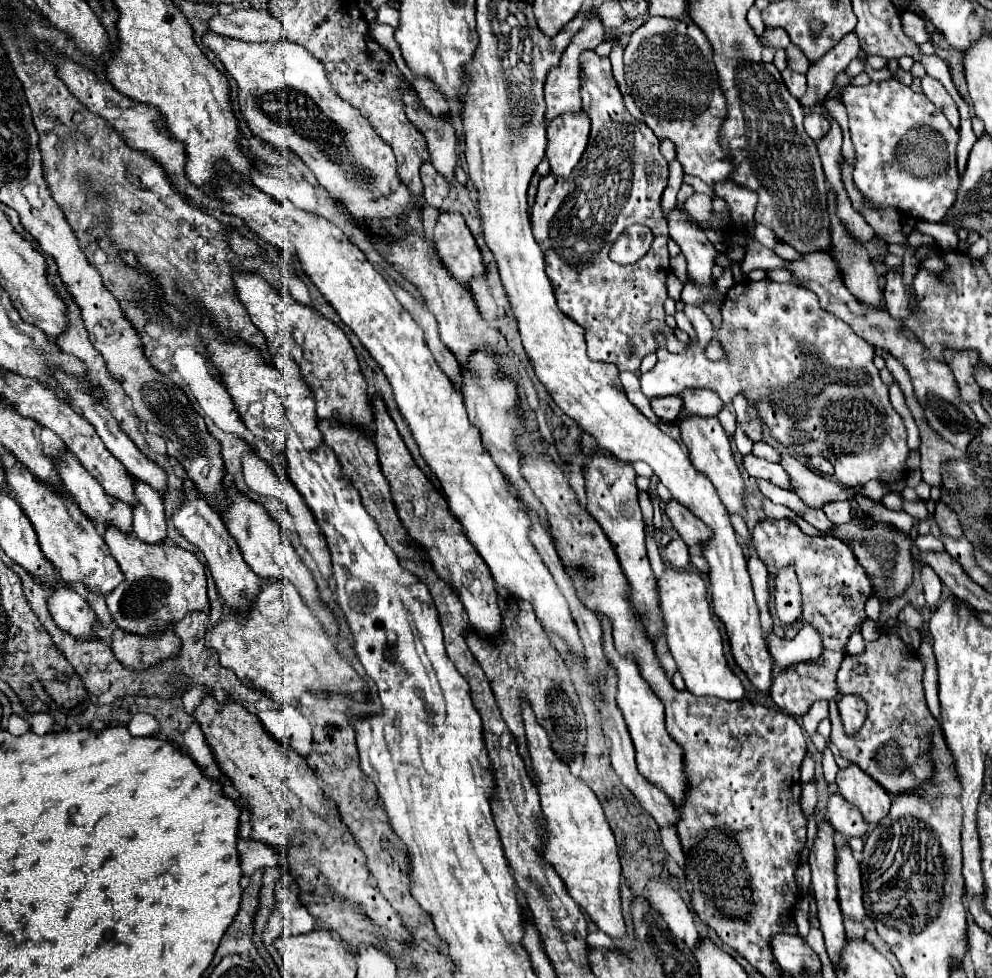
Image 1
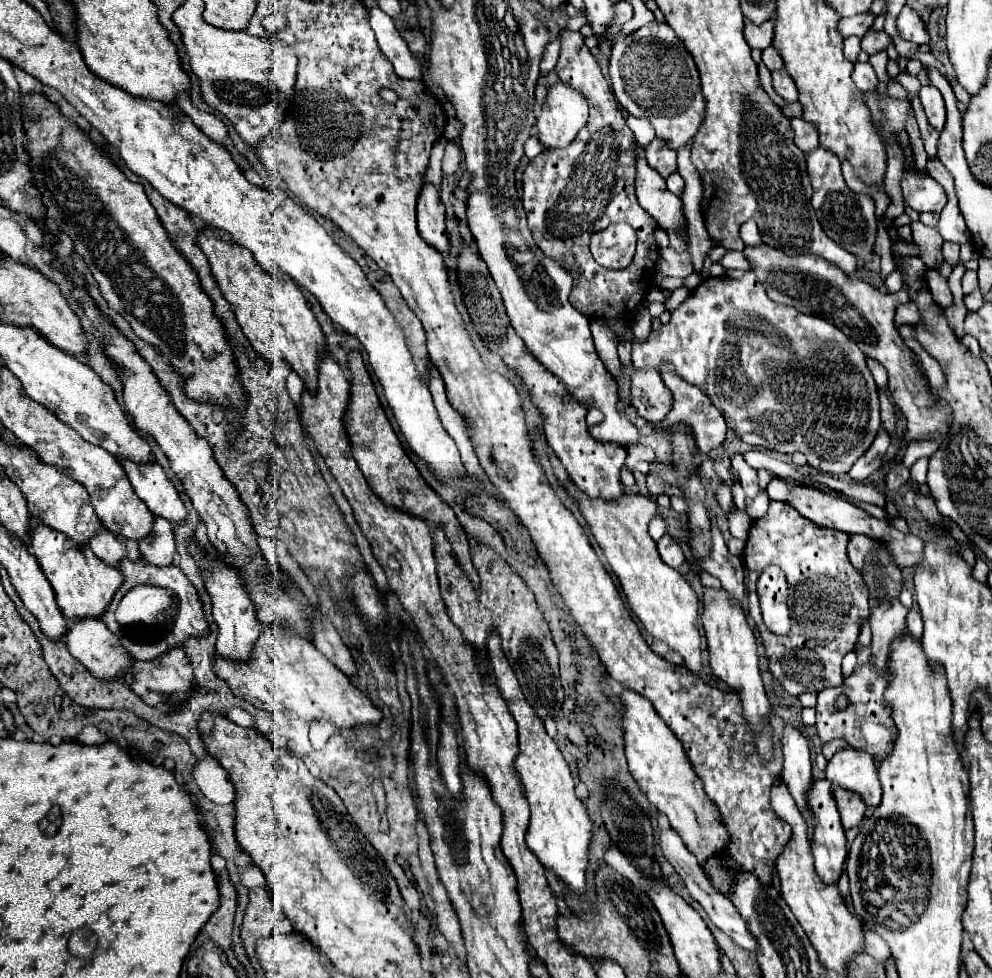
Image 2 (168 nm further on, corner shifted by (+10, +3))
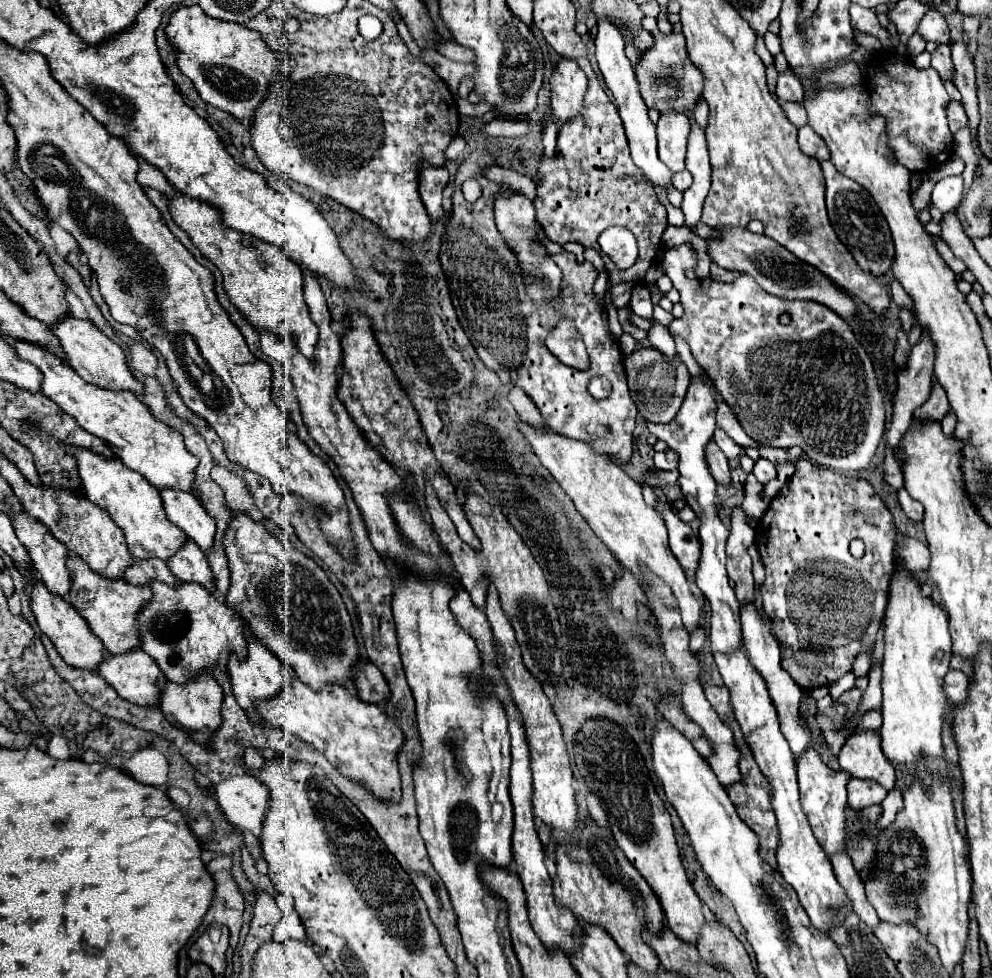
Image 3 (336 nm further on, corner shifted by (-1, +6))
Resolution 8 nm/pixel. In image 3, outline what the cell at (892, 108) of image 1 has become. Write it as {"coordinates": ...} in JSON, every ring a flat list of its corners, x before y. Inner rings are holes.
{"coordinates":[[947,177,941,179,931,195,931,203,941,209,941,213,949,213,953,207,959,205,963,193,963,179,961,177]]}

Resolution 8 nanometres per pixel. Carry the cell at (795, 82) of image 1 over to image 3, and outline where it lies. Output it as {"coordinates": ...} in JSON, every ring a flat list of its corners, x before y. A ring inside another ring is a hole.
{"coordinates":[[783,71,779,73,779,81,777,81,777,89,775,89,779,99,785,101,803,101,803,85,799,83,799,79,795,79,795,75,791,75,791,71]]}

